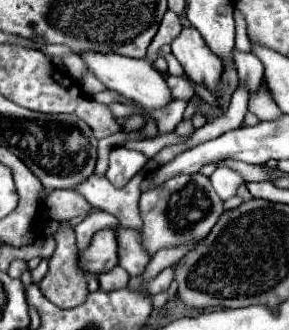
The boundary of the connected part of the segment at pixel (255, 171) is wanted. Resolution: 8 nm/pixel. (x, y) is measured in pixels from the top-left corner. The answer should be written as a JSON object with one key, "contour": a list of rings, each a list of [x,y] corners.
{"contour":[[[224,160],[224,162],[220,162],[220,166],[234,168],[236,172],[240,172],[246,178],[246,182],[272,180],[270,172],[266,170],[266,166],[260,166],[260,164],[246,164],[246,162],[240,162],[240,160]]]}

